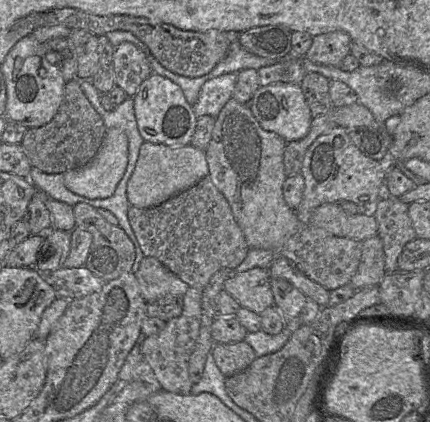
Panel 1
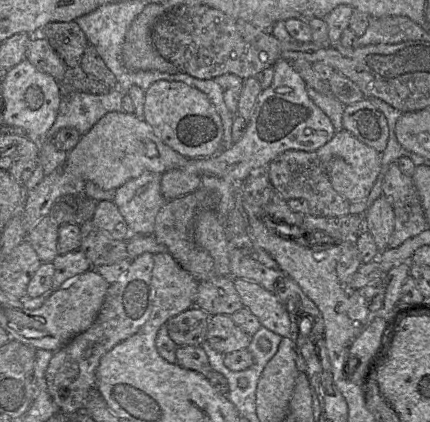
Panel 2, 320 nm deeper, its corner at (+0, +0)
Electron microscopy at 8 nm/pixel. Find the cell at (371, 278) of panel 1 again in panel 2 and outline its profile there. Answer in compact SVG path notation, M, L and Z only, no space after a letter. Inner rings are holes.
M383 195L366 211L365 227L374 238L379 253L388 248L394 230L394 209L391 202Z

